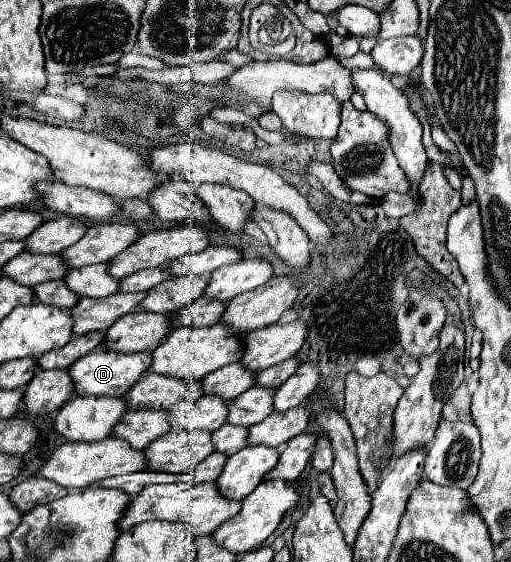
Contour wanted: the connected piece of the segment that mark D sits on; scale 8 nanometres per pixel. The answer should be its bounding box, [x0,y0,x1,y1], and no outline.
[68,351,152,397]

